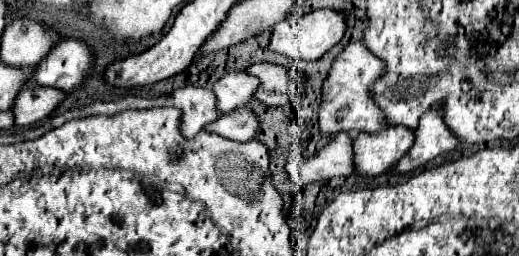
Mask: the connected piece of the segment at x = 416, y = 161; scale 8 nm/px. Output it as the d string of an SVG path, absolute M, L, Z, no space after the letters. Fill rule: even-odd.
M434 107L422 115L420 125L416 129L416 143L412 145L408 155L404 155L392 167L392 171L396 171L396 173L414 171L414 169L422 167L424 163L436 159L438 155L450 153L452 149L456 149L456 145L458 145L458 137L444 123L442 109Z

